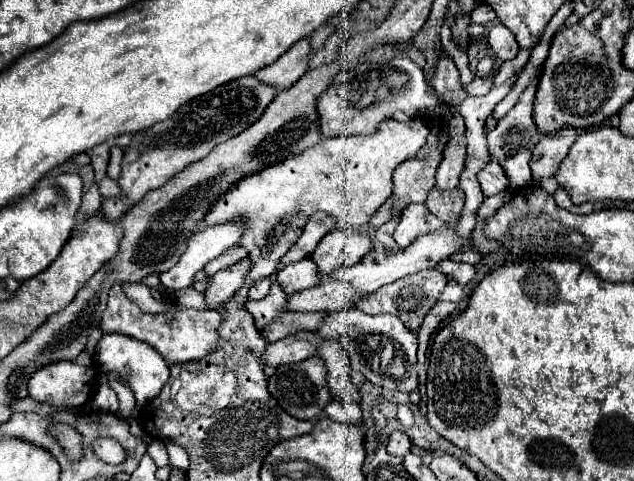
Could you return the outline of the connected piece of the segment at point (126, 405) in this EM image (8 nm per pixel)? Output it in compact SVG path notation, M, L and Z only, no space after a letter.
M105 374L105 382L115 389L117 397L119 397L119 403L121 403L119 415L121 415L123 419L129 419L129 413L131 413L131 409L135 407L135 395L133 395L133 391L131 391L129 387L125 387L123 383L115 381L114 377L110 377L107 374Z

